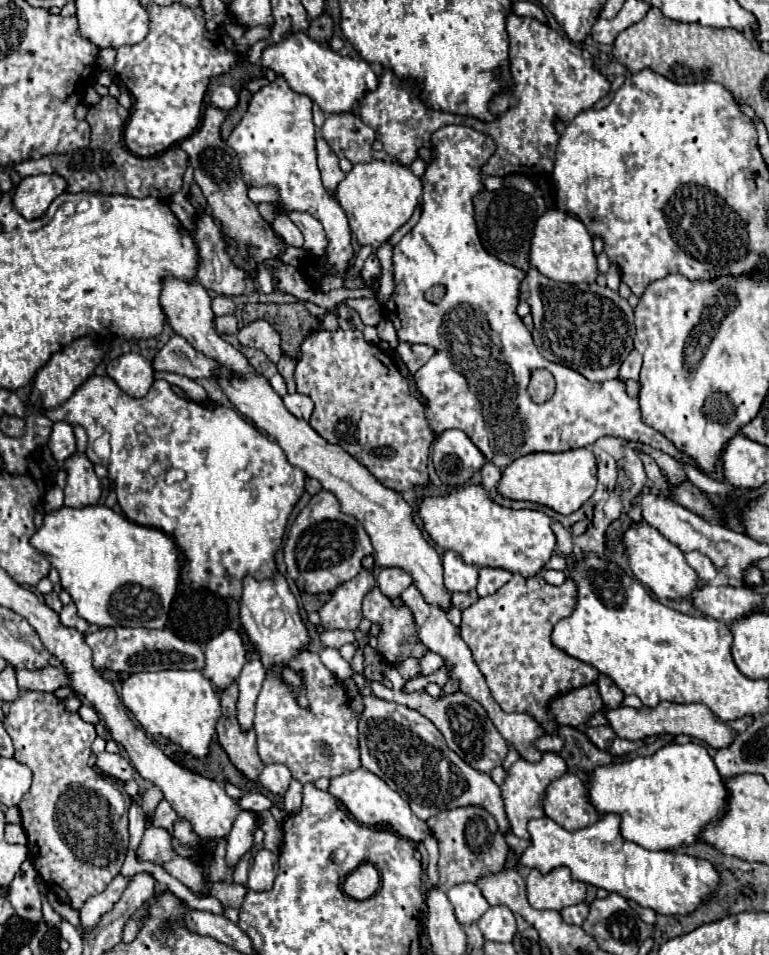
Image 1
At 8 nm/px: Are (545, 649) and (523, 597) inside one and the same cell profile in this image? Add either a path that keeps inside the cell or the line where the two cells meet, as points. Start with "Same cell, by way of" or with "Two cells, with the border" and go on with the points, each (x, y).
Same cell, by way of (537, 636), (535, 622)

